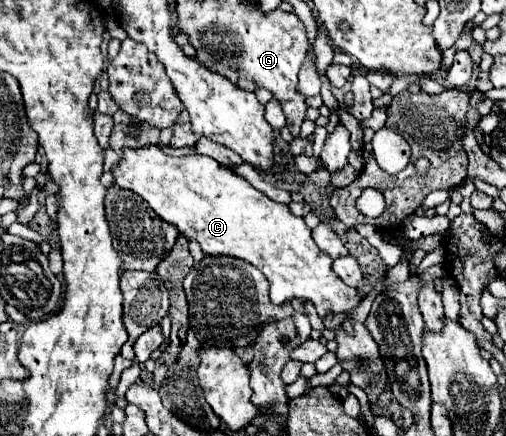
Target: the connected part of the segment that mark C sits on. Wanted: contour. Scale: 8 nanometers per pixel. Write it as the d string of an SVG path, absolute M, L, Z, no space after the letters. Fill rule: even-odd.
M144 145L140 149L124 149L120 163L112 167L112 175L122 189L130 189L138 193L144 201L148 201L148 205L156 211L160 219L178 227L178 231L186 239L196 239L206 255L230 255L258 267L270 283L272 303L284 303L294 297L300 297L302 301L312 301L320 317L326 317L328 311L350 313L352 307L360 303L358 291L344 285L340 277L336 277L330 265L330 257L318 249L302 217L292 215L288 205L274 203L272 199L268 199L262 191L254 189L246 179L236 175L232 169L224 169L212 157L206 155L188 155L188 159L172 157L166 155L158 145Z

